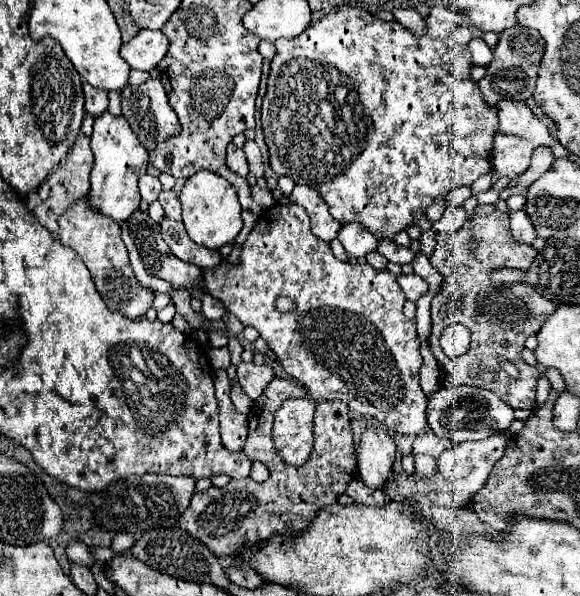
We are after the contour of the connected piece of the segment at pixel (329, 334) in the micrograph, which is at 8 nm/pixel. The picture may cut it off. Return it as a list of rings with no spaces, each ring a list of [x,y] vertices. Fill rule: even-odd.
[[[277,202],[275,206],[267,208],[253,232],[247,236],[245,244],[243,244],[243,256],[239,260],[237,266],[231,266],[227,264],[225,260],[221,262],[221,266],[217,268],[211,268],[211,270],[203,270],[203,280],[205,280],[205,290],[223,302],[223,306],[233,312],[241,322],[243,326],[253,326],[259,330],[259,334],[267,340],[269,348],[277,354],[277,360],[281,362],[281,366],[285,368],[285,372],[293,378],[293,380],[299,380],[303,382],[303,386],[307,388],[309,392],[309,400],[291,400],[291,402],[285,402],[281,412],[275,414],[275,424],[273,424],[273,438],[275,438],[275,446],[281,454],[281,458],[291,464],[291,466],[301,466],[305,464],[305,460],[309,458],[311,450],[313,450],[313,406],[315,406],[315,400],[317,398],[323,398],[323,400],[341,400],[345,404],[349,404],[351,412],[355,414],[363,414],[363,416],[369,416],[369,418],[377,418],[381,424],[385,424],[387,428],[399,432],[399,434],[423,434],[427,432],[427,420],[425,420],[425,408],[427,408],[427,398],[419,386],[419,368],[421,368],[421,354],[419,354],[419,338],[417,338],[417,324],[415,320],[407,320],[403,316],[403,304],[405,304],[405,294],[401,292],[399,284],[397,284],[397,278],[389,272],[389,270],[375,270],[371,268],[369,264],[351,264],[351,262],[341,262],[333,256],[331,248],[329,248],[329,242],[323,242],[319,238],[313,236],[311,228],[309,228],[309,216],[303,208],[299,208],[297,204],[291,204],[291,202]],[[277,296],[291,296],[297,304],[297,310],[295,312],[279,312],[275,308],[275,300]]]

